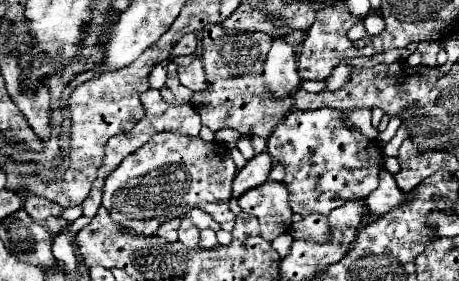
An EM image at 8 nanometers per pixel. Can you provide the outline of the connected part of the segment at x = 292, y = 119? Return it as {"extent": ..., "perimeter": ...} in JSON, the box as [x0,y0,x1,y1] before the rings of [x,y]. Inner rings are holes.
{"extent":[267,110,383,216],"perimeter":[[[293,110],[287,114],[275,132],[267,140],[267,152],[273,160],[285,166],[285,184],[289,188],[289,206],[293,212],[301,216],[309,216],[313,212],[329,214],[335,206],[353,200],[365,200],[379,184],[379,168],[383,168],[383,148],[377,140],[369,140],[359,130],[345,124],[347,118],[341,110]]]}

